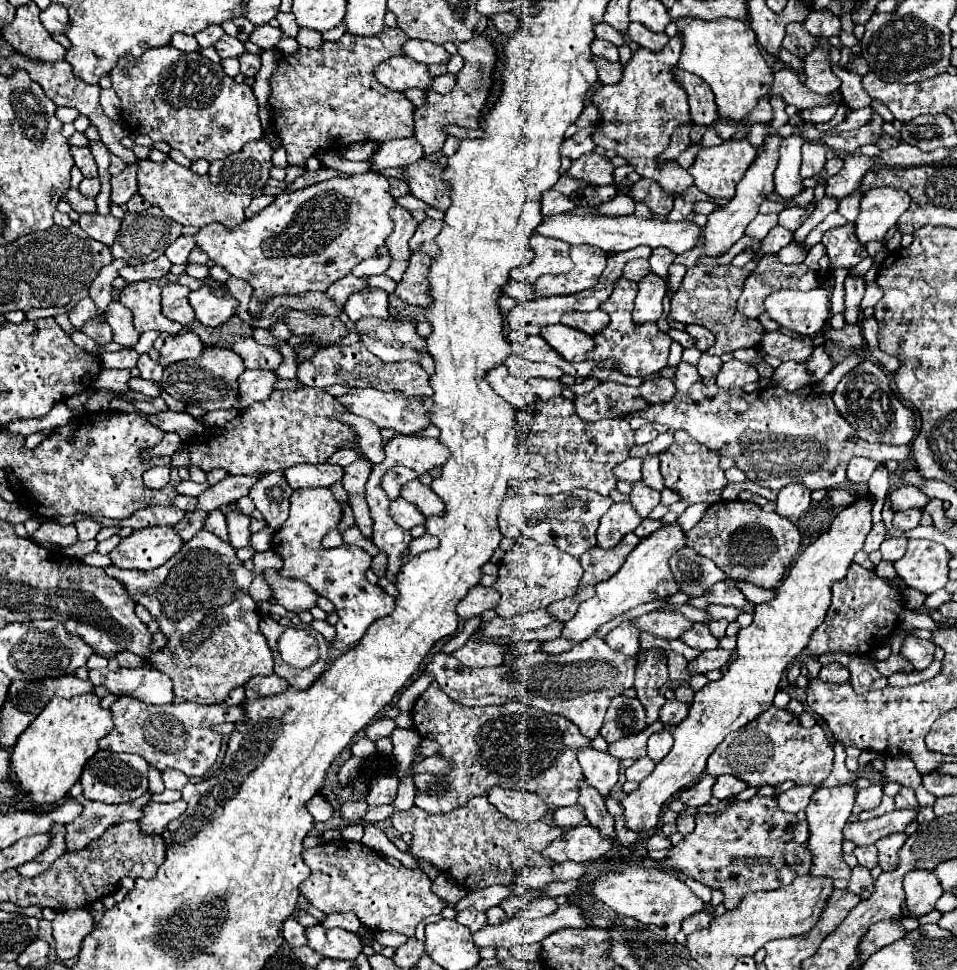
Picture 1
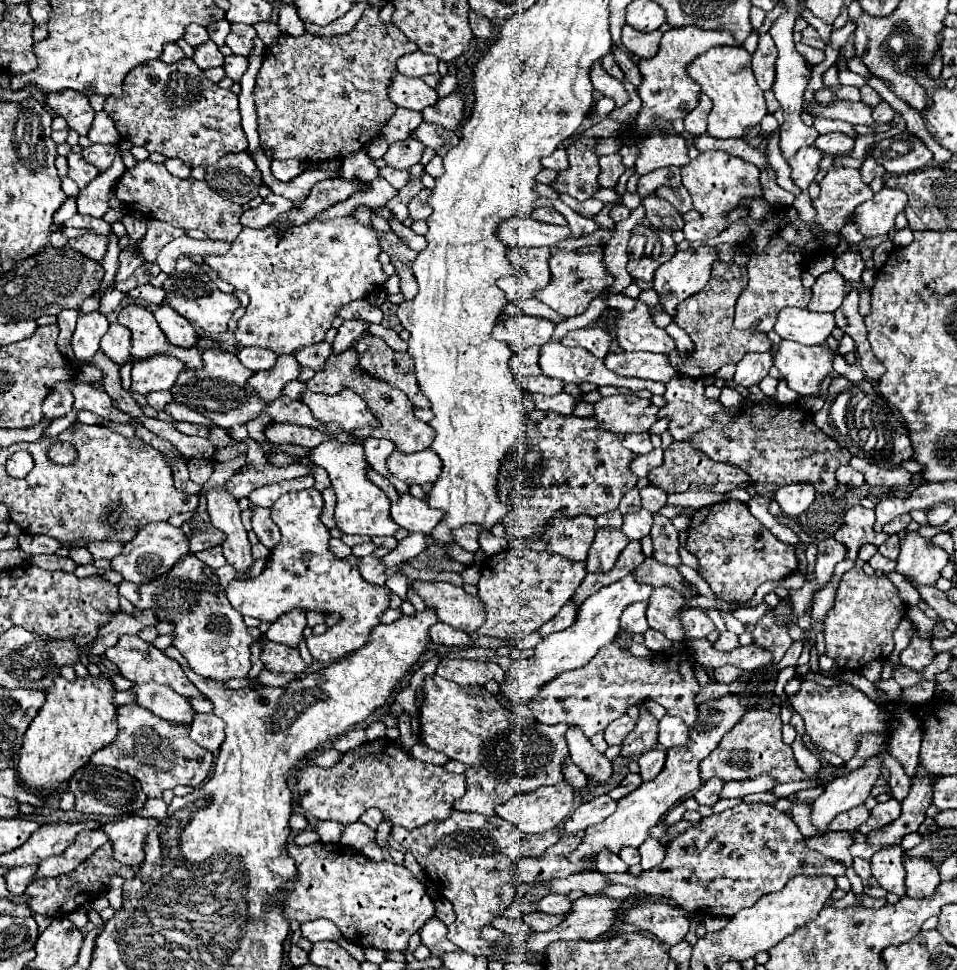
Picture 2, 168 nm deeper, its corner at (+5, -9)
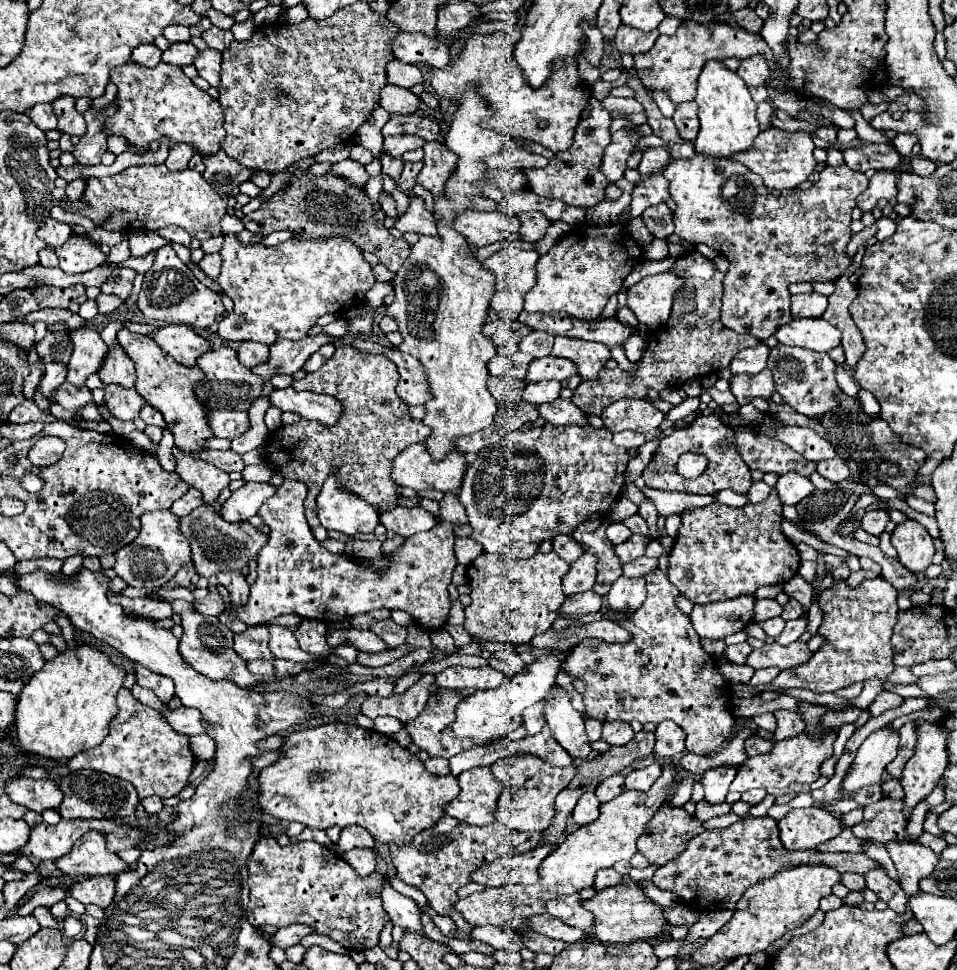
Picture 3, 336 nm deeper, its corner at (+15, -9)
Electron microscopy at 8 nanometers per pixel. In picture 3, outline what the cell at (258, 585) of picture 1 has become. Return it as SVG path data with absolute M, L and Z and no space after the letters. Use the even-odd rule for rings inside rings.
M284 480L278 492L260 506L258 516L270 528L270 534L256 558L258 578L250 586L248 602L240 608L230 604L230 612L238 620L246 626L256 626L282 614L298 614L322 622L340 622L376 608L400 608L412 614L426 630L444 628L452 608L446 586L458 564L454 556L454 528L468 524L468 516L456 492L444 494L440 500L440 520L436 528L410 536L406 544L392 554L390 566L378 572L368 570L348 554L332 554L320 546L304 518L302 502L306 492L304 482Z

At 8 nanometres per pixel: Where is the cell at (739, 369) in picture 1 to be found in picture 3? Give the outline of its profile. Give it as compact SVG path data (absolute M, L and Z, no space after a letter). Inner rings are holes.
M766 344L738 352L730 364L730 372L732 374L758 374L760 370L766 368L768 352L770 348Z

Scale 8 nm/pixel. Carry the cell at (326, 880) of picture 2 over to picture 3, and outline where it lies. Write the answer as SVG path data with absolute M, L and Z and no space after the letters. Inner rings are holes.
M264 836L256 842L248 868L250 868L250 878L248 878L250 904L246 914L250 924L274 924L282 928L300 922L312 926L318 934L330 936L348 950L368 950L378 944L380 932L390 922L390 916L386 914L380 900L380 892L384 884L388 884L386 874L374 870L372 874L362 878L334 850L320 846L316 842L292 842L290 846L280 846L276 838Z

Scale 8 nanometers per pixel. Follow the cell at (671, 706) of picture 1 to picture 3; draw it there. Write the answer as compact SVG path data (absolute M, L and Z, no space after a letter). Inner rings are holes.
M672 720L660 722L654 734L656 734L654 754L658 758L672 758L684 750L684 742L686 742L684 730L678 724L674 724Z

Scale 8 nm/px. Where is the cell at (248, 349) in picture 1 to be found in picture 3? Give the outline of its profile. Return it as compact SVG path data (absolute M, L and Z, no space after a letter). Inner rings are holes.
M242 342L238 346L238 360L244 366L254 368L256 364L268 360L268 346L264 346L260 342Z

